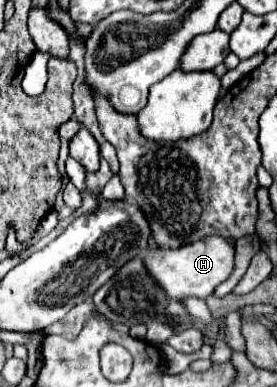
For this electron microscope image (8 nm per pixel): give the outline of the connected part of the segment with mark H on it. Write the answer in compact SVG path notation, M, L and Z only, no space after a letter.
M206 236L180 248L150 246L144 258L144 266L148 274L154 278L154 282L166 292L168 300L174 302L184 302L186 298L206 300L214 292L214 288L230 276L234 268L234 246L220 236Z

